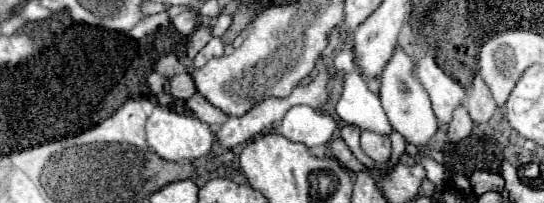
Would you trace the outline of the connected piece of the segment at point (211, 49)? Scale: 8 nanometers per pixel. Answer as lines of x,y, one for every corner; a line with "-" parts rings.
211,38
209,44
203,50
199,50
199,54
195,56
195,68
203,66
205,62
209,62
211,58
217,58
217,56
223,56
223,42
221,42
221,38

